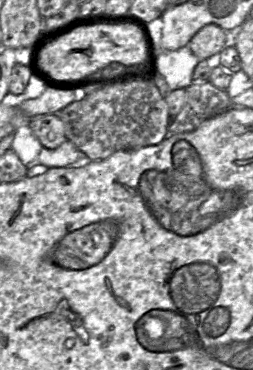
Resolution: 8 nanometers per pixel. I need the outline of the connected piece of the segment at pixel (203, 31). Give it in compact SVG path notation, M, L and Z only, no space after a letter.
M216 24L202 27L188 46L199 60L218 62L219 53L226 47L226 31Z

